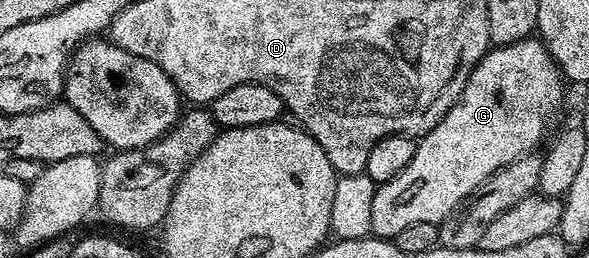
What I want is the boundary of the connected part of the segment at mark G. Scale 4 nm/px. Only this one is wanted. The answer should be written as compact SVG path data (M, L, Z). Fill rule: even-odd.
M538 37L522 38L520 42L508 46L488 49L487 55L473 68L453 108L445 112L437 128L418 139L409 168L393 176L393 180L376 185L372 202L371 234L376 238L394 240L397 232L412 224L443 222L452 217L474 195L475 189L502 166L534 155L538 151L535 149L548 141L547 129L559 118L559 109L563 106L563 86L565 87L565 79L558 63Z

